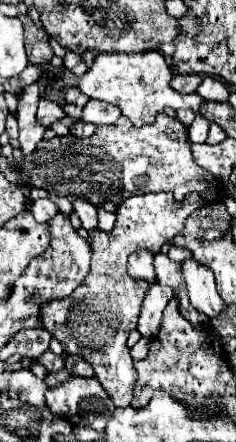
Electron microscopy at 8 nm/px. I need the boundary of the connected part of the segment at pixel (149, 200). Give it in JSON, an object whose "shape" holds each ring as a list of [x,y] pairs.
{"shape":[[[171,192],[131,196],[121,202],[115,228],[111,232],[91,232],[91,272],[83,284],[69,298],[47,302],[41,308],[45,328],[63,344],[67,354],[79,354],[93,364],[95,376],[101,380],[117,408],[127,408],[133,400],[135,368],[129,356],[127,338],[131,330],[137,328],[137,318],[149,288],[149,283],[135,280],[125,272],[125,258],[135,252],[135,248],[147,249],[154,254],[160,252],[167,240],[185,230],[185,218],[201,208],[201,204],[201,198],[195,194],[183,204],[177,204]]]}

